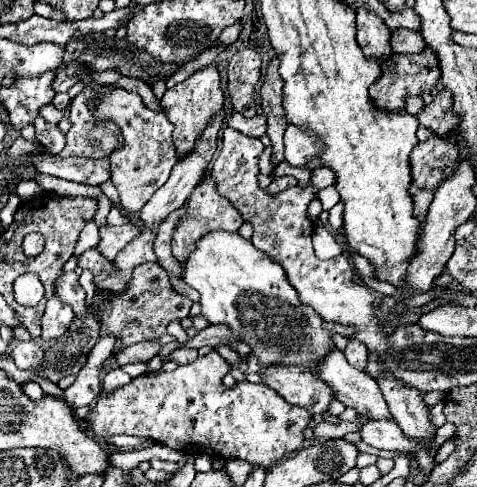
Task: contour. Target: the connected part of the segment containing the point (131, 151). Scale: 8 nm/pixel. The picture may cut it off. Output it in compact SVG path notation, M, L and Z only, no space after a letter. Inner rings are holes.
M78 64L66 66L68 72L72 74L82 74L82 82L86 82L90 88L98 92L98 106L94 110L96 118L108 118L116 122L122 130L124 136L124 146L122 150L112 152L110 156L110 180L114 182L118 196L120 196L120 206L128 216L134 216L142 210L142 206L152 198L152 194L168 180L172 166L178 162L174 140L172 140L172 124L162 112L148 110L140 96L134 92L124 92L124 90L108 90L106 86L90 84L92 74L86 74Z

